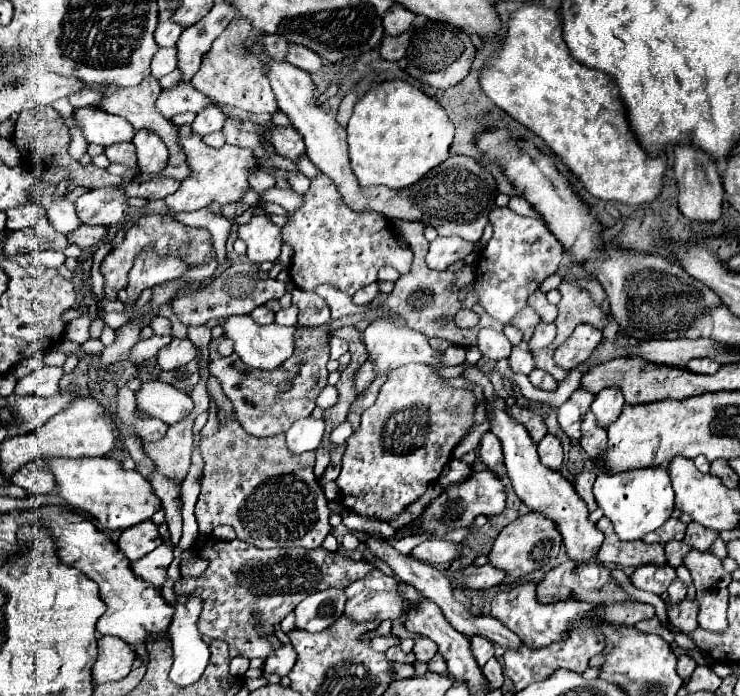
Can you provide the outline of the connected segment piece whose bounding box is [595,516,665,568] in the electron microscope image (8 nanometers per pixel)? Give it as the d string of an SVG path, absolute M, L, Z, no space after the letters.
M603 516L597 522L597 530L605 534L603 546L595 554L603 566L643 566L643 564L665 564L665 550L661 544L645 544L643 540L623 542L613 532L611 522Z

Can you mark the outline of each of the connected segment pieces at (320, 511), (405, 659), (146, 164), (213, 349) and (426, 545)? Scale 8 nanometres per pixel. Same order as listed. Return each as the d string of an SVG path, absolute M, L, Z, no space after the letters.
M221 414L217 416L221 428L213 436L201 438L201 454L205 460L205 470L201 478L201 494L195 504L195 518L201 534L211 534L215 526L231 526L237 532L239 540L245 540L257 548L319 548L323 538L331 532L329 524L329 504L327 498L313 474L315 452L291 454L285 444L285 434L257 438L247 434L241 424L231 416L225 420Z
M393 646L389 648L386 652L386 657L392 662L399 662L399 663L406 663L406 664L413 664L416 660L415 655L413 652L411 653L403 653L399 646Z
M139 130L133 138L137 148L137 164L141 172L161 172L167 166L169 150L165 142L151 130Z
M219 336L219 338L211 340L211 344L209 344L209 354L211 354L211 358L229 356L229 354L233 354L233 342L227 340L227 338L223 338L223 336Z
M427 540L421 542L417 548L411 550L413 558L427 562L427 564L445 564L445 562L453 562L455 558L461 556L463 546L455 544L455 542L447 542L447 540Z

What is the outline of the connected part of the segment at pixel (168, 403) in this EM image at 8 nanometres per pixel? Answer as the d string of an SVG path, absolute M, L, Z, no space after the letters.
M159 380L143 382L141 388L135 392L135 398L139 412L151 418L159 418L165 424L175 424L193 410L191 396Z

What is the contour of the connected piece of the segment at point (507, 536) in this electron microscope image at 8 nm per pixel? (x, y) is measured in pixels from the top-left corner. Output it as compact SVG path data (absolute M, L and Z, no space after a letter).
M529 512L527 516L513 520L501 530L487 556L487 562L497 570L503 570L509 582L517 582L531 572L543 570L551 560L557 558L559 550L561 550L561 536L555 530L555 524L537 512Z

